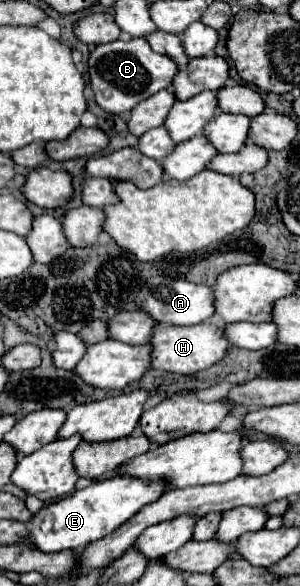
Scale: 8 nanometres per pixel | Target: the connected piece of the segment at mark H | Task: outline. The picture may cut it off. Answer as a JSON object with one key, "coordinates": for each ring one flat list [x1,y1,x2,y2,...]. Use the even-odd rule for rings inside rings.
{"coordinates":[[157,324,149,340,151,346,151,370,175,372,175,374,195,374,213,366,227,352,229,342,223,338,223,330,215,324,195,324,195,326,167,326]]}

